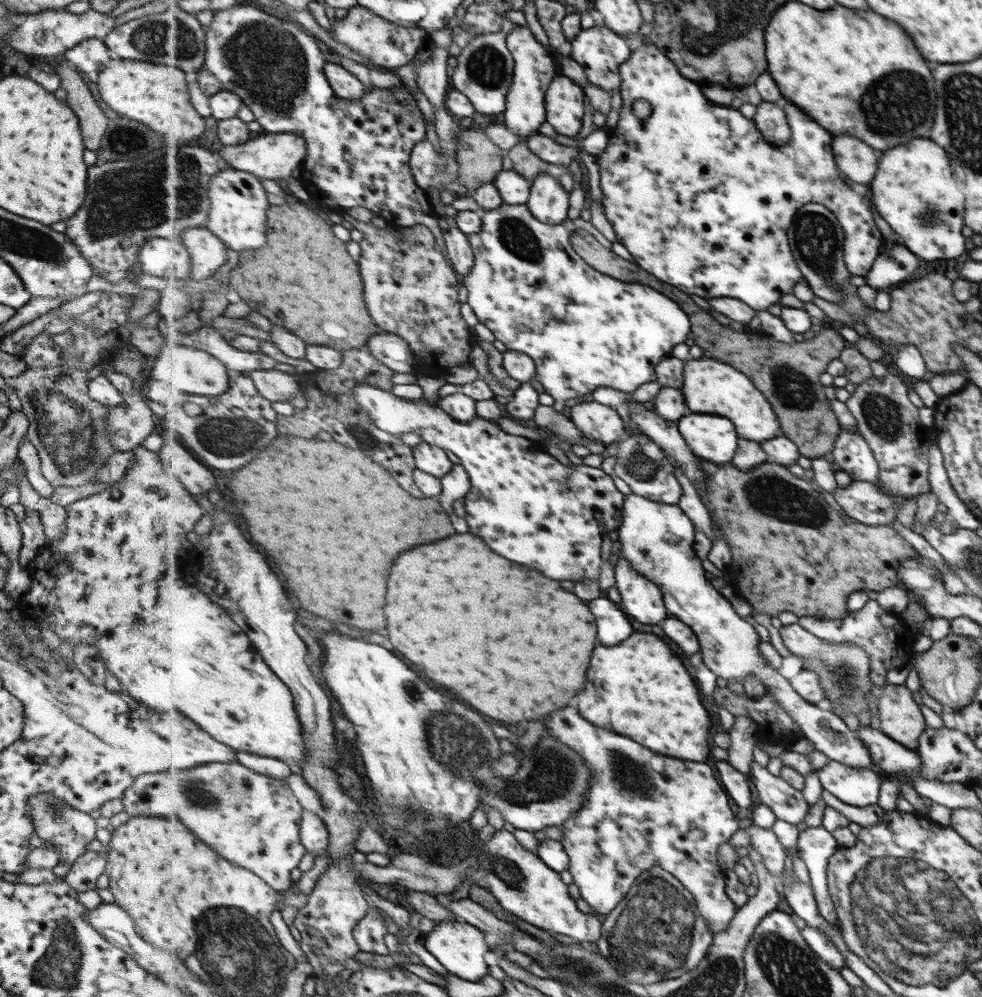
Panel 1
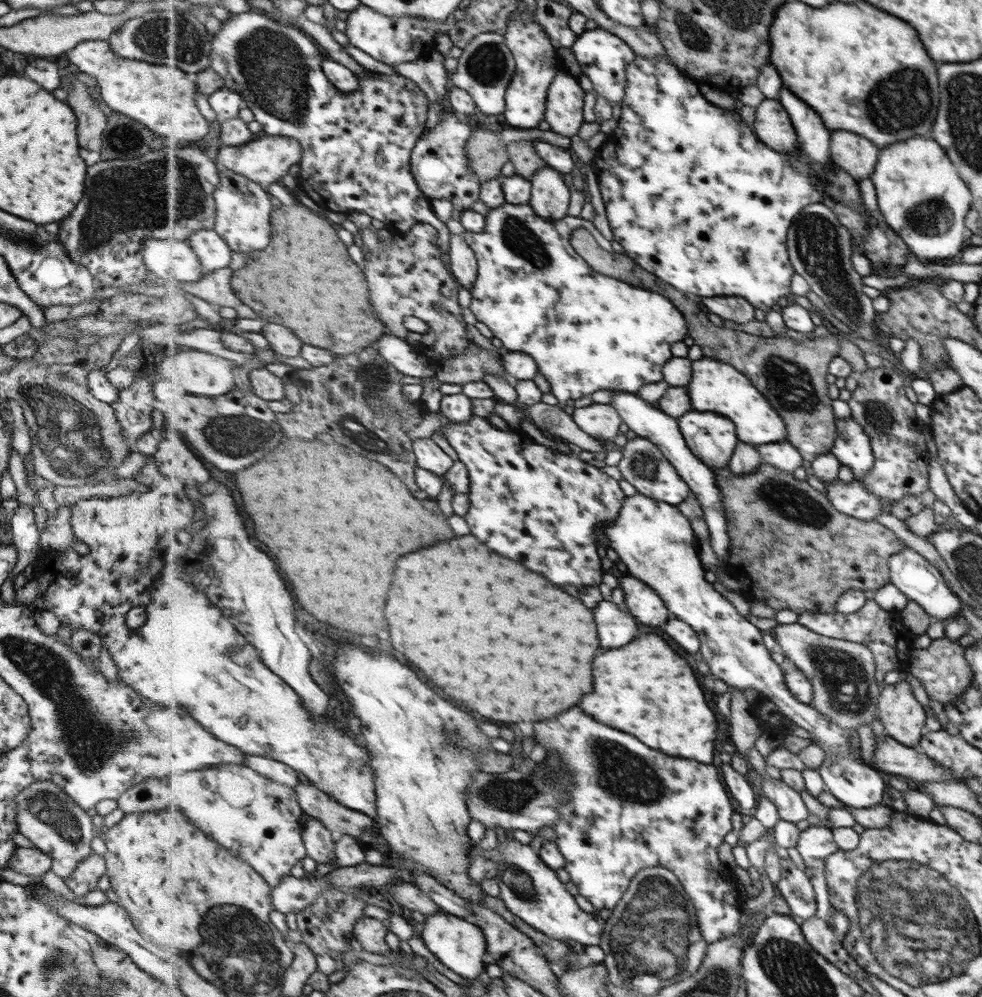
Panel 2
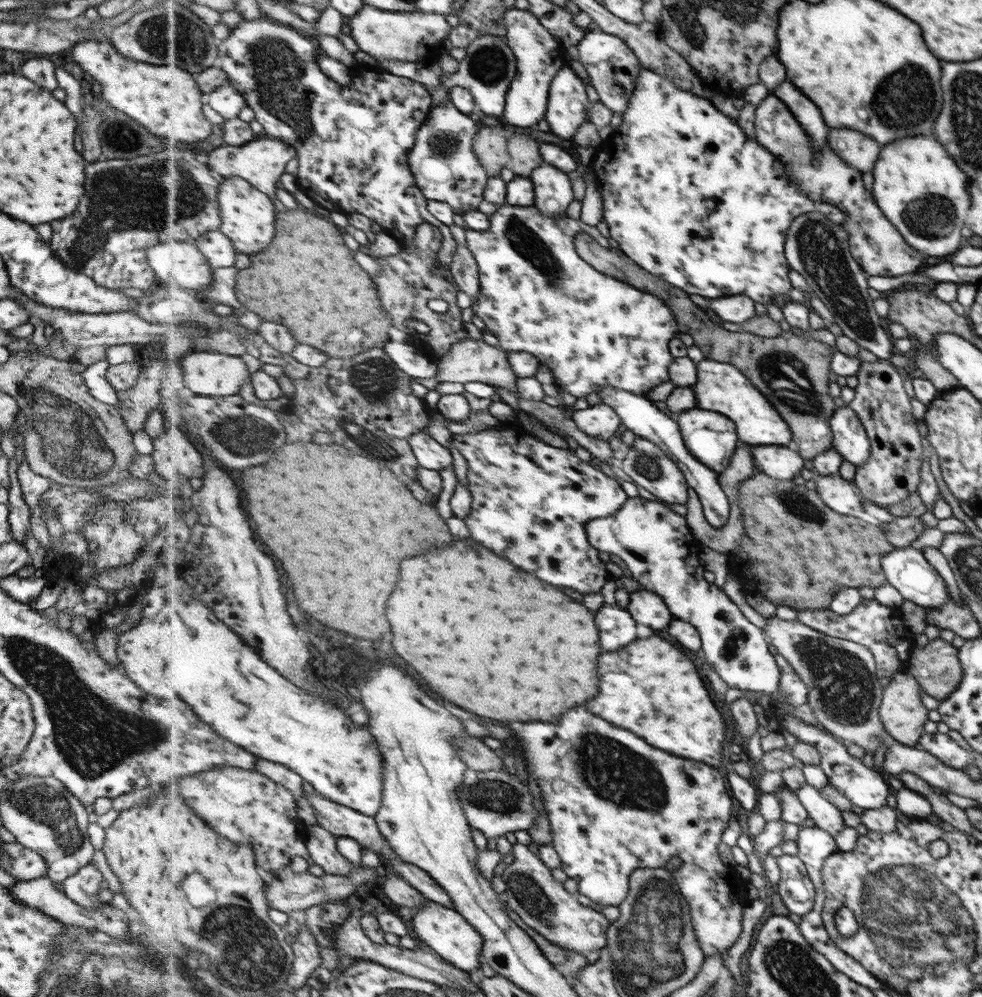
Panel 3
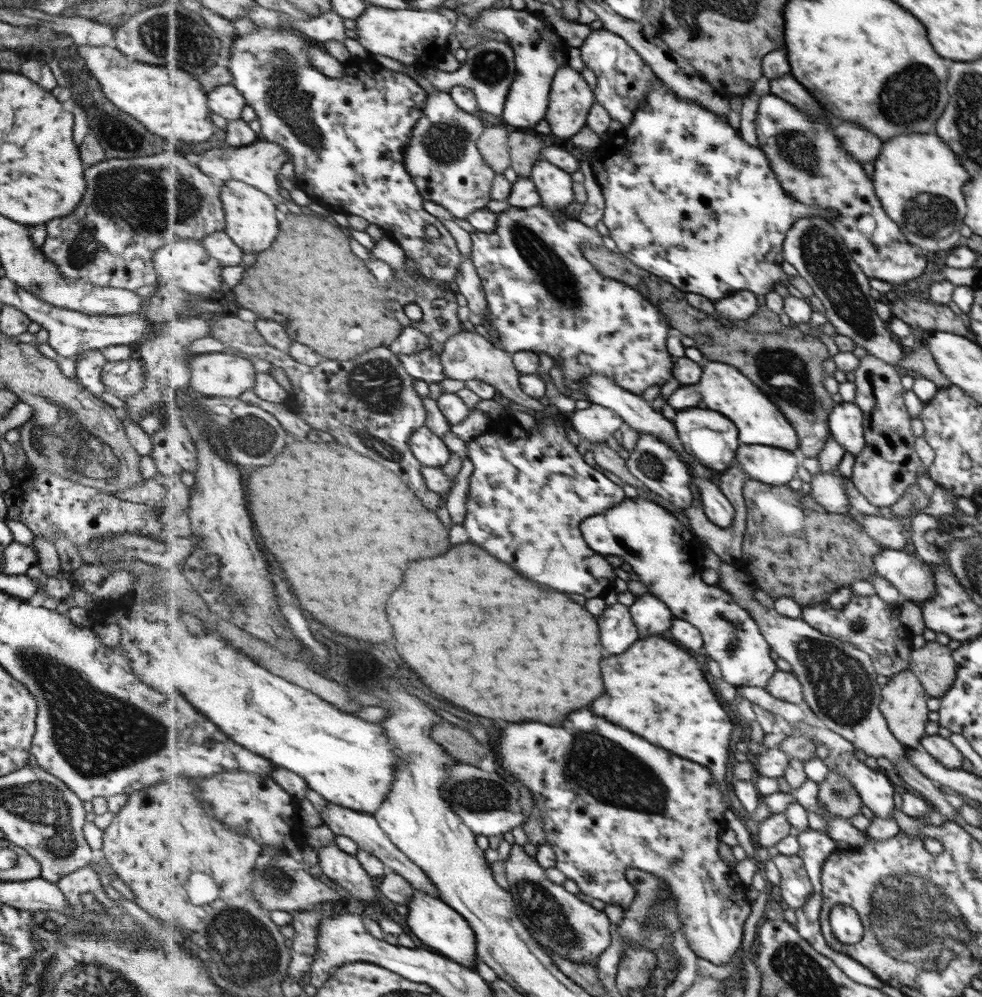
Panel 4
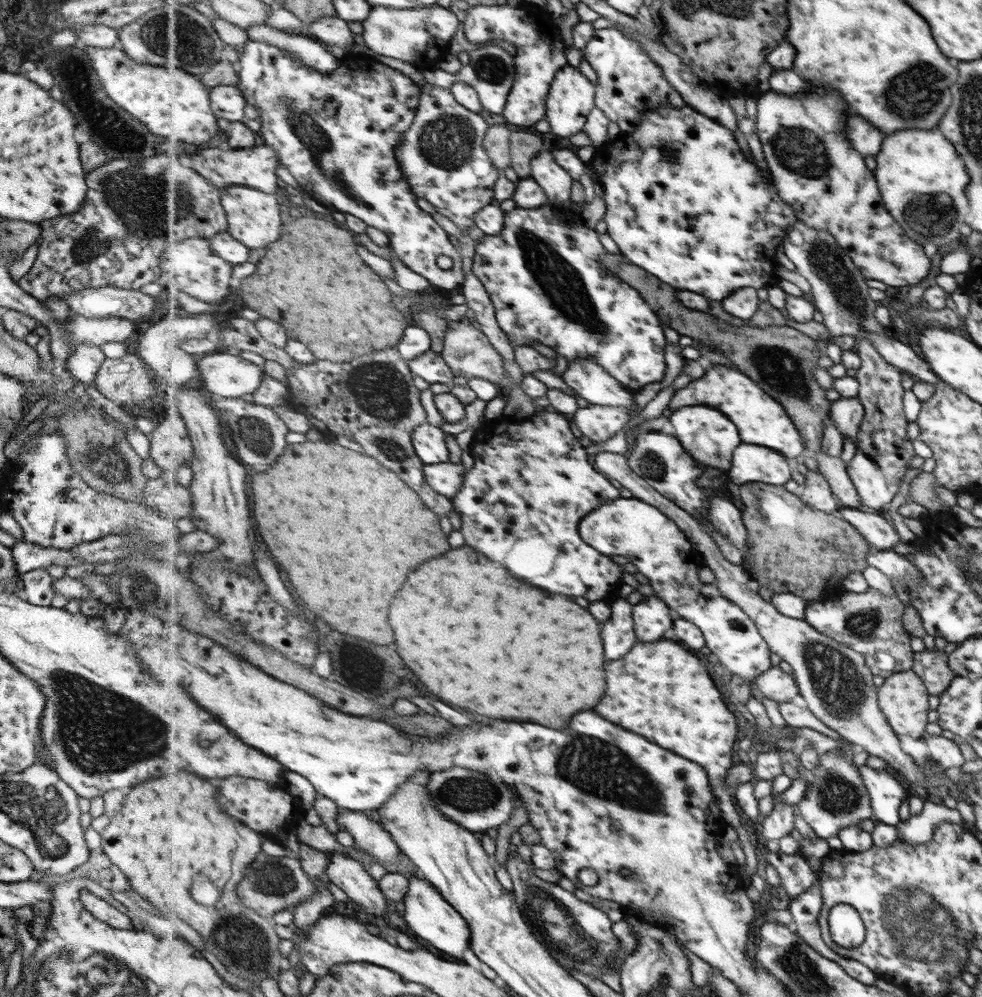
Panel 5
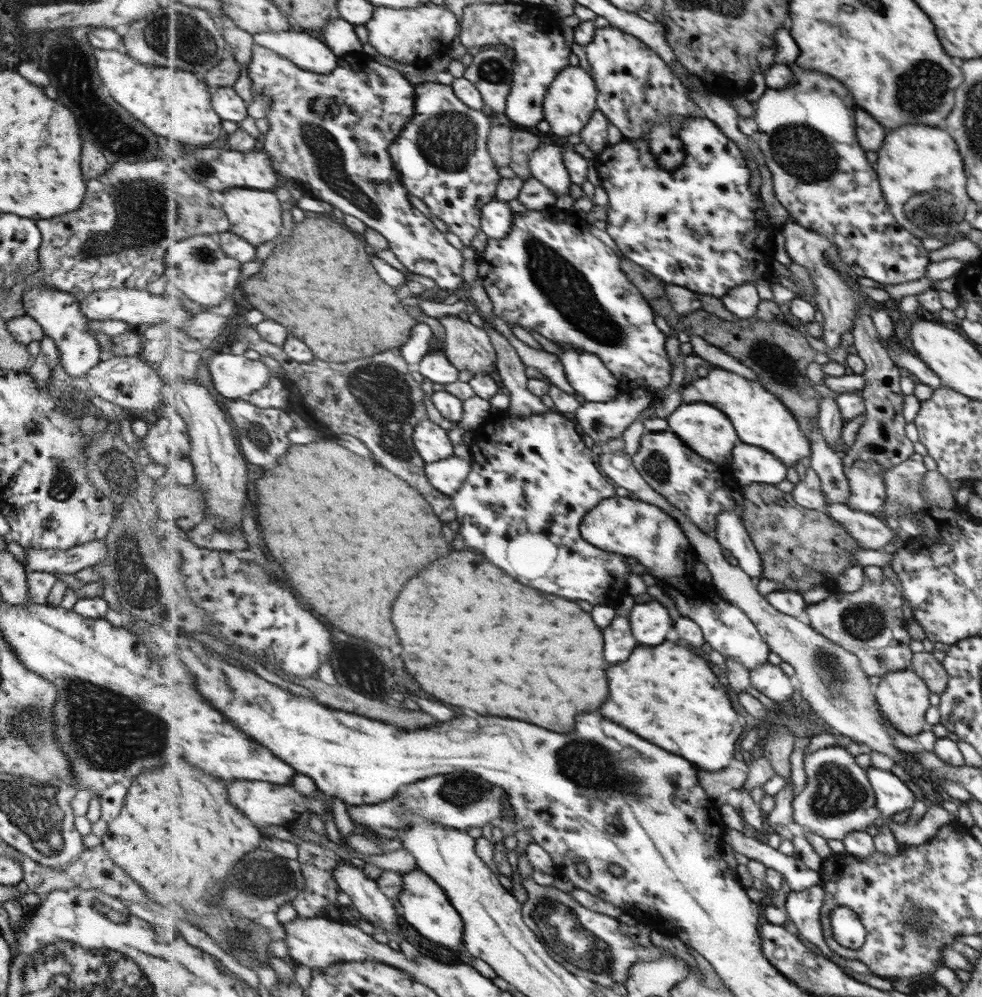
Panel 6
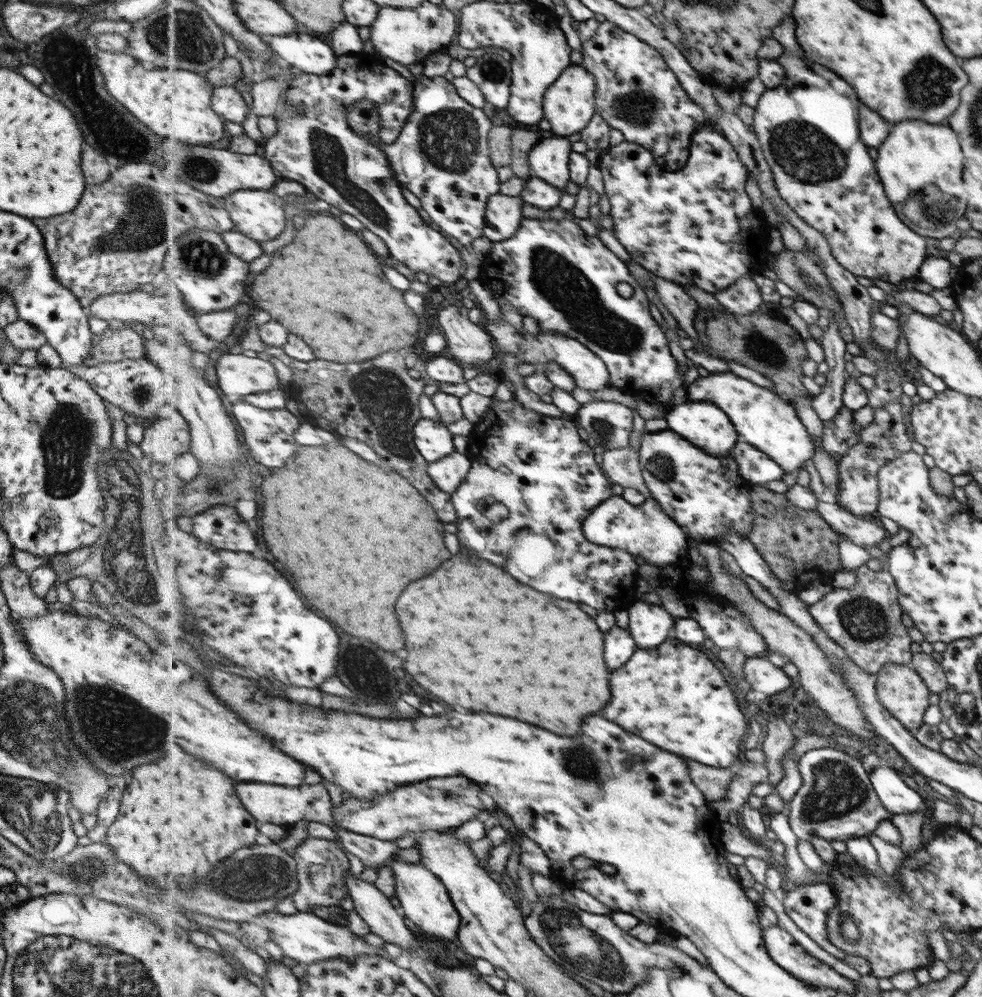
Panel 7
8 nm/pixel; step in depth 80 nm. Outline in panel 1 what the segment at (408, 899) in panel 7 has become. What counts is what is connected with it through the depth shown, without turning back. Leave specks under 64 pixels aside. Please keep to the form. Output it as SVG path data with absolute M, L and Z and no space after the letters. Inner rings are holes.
M459 920L435 922L433 930L425 937L425 942L426 949L449 973L470 981L480 981L489 975L489 966L485 962L485 956L490 952L489 946L485 942L485 933L475 925Z

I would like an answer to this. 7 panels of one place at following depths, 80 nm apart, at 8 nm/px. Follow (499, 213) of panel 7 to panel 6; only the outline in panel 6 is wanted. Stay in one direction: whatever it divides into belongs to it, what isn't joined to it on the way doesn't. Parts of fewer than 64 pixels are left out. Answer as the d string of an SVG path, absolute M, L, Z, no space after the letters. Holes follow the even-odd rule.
M497 198L487 204L482 211L482 231L488 238L501 240L510 235L515 212L507 202Z

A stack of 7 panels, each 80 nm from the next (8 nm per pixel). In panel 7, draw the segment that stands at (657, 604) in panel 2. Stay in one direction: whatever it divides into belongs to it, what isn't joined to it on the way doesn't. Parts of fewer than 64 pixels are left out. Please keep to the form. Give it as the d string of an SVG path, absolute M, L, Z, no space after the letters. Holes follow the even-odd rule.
M637 602L631 610L631 634L639 648L657 648L669 638L675 618L657 604Z

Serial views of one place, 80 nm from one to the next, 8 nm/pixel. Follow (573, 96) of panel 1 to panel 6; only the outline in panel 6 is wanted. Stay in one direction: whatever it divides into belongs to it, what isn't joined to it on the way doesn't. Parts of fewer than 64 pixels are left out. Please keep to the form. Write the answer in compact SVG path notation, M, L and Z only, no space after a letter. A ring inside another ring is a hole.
M579 66L564 68L554 84L550 87L544 100L546 120L551 126L553 133L558 136L571 136L581 134L583 128L590 122L594 112L598 110L598 85L591 72L586 72Z

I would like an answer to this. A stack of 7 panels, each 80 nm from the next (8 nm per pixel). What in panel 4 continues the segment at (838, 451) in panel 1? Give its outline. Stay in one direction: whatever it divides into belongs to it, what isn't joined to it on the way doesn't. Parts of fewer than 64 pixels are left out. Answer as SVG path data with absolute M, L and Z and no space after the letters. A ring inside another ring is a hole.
M854 402L835 404L830 414L830 436L855 458L864 447L862 410Z

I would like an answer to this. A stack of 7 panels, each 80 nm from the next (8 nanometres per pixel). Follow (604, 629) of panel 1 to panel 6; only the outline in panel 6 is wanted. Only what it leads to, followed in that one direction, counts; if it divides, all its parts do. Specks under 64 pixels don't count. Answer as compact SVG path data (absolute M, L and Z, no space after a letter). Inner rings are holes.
M627 596L625 602L623 602L623 606L617 608L619 610L617 618L605 630L607 662L611 662L611 664L629 660L629 656L633 654L633 650L639 646L639 642L635 640L635 636L631 632L631 622L629 622L629 614L631 614L633 606L635 606L635 598Z

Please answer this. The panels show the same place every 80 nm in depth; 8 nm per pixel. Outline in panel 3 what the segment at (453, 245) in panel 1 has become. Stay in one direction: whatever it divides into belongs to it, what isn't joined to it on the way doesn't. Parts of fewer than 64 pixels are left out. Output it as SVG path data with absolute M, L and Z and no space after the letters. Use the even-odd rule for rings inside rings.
M457 245L450 274L451 278L459 284L460 290L466 293L474 304L477 304L482 291L480 287L480 270L478 269L478 262L468 245L466 245L466 248Z

